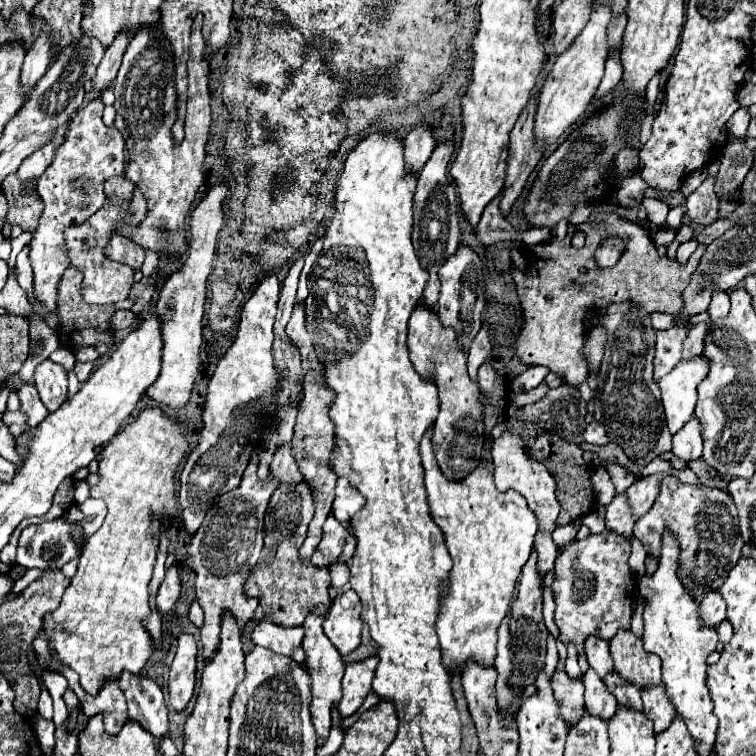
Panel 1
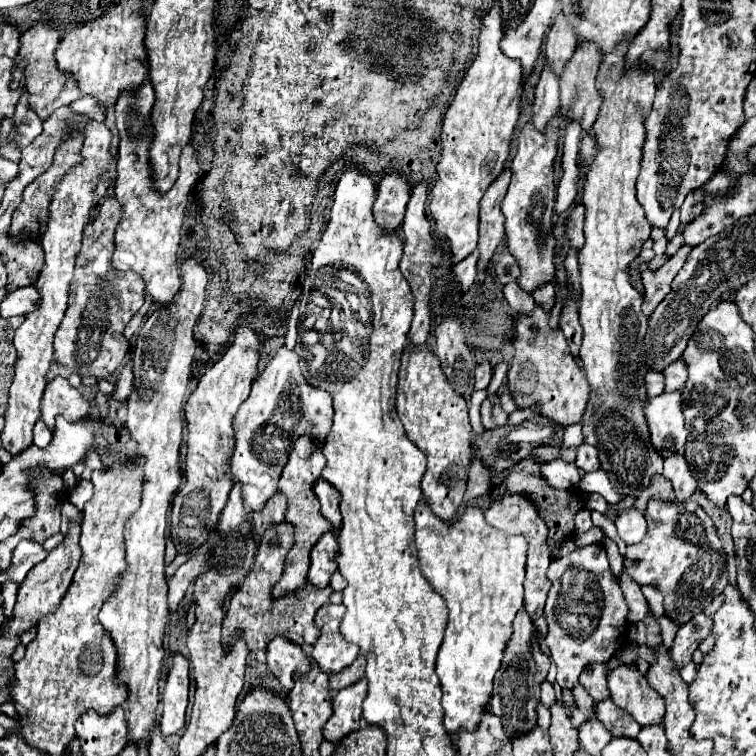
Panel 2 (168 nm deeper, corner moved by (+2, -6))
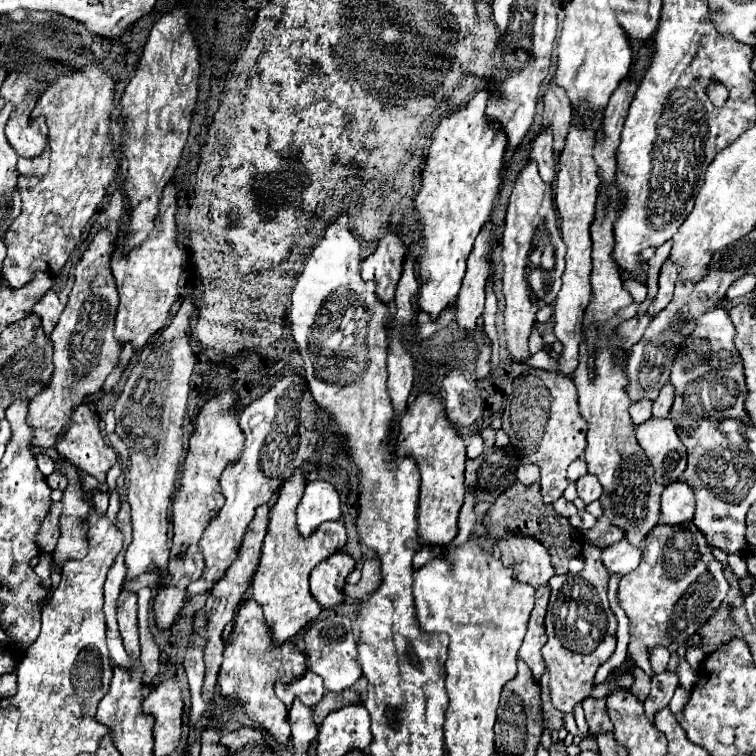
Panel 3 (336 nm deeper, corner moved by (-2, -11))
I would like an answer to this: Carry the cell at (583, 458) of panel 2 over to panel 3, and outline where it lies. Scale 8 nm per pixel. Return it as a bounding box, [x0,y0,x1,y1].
[576,476,602,504]

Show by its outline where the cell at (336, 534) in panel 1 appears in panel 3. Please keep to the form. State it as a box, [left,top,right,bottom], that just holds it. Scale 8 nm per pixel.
[310,552,356,608]

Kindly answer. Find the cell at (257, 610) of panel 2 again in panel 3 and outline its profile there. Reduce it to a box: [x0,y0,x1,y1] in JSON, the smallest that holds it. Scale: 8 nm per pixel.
[218,600,308,746]

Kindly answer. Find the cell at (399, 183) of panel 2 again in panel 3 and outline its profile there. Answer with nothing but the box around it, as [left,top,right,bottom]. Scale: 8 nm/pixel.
[360,232,404,304]

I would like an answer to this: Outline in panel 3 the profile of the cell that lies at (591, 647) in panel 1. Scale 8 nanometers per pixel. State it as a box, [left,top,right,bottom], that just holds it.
[584,700,612,734]

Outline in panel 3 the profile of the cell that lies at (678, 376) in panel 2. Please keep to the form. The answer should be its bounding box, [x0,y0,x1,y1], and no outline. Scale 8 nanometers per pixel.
[652,384,674,418]

